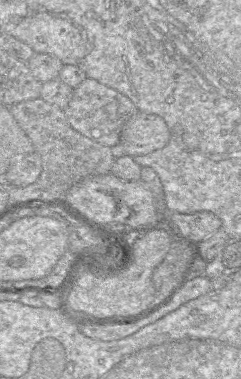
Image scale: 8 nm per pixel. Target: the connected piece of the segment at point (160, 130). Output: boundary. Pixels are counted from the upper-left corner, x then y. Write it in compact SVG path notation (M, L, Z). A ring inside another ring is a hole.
M137 111L123 126L120 144L125 155L135 157L164 148L170 140L165 120L154 114Z

